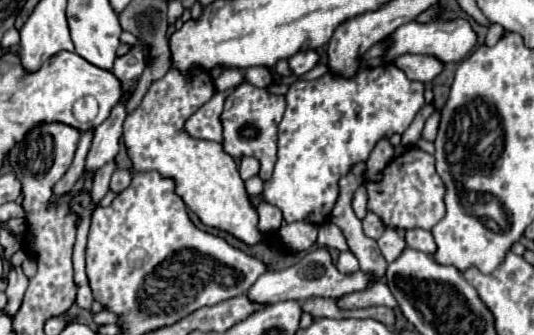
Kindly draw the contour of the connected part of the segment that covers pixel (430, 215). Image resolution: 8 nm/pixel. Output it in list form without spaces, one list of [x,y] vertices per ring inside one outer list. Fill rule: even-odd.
[[[411,145],[401,155],[393,157],[385,169],[379,171],[381,179],[367,179],[367,211],[381,217],[393,229],[431,229],[445,217],[445,185],[435,171],[435,157]]]

